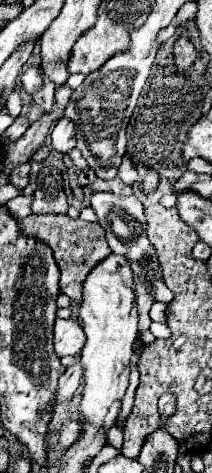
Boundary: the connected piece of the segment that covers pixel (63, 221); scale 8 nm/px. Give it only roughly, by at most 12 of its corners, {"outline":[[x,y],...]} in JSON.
{"outline":[[30,214],[22,232],[54,250],[60,290],[82,282],[110,254],[98,222]]}

